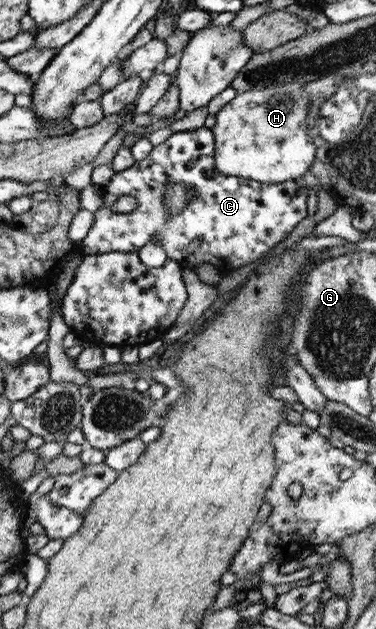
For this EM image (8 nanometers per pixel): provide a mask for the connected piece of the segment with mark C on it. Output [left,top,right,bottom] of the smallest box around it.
[80,125,308,273]

